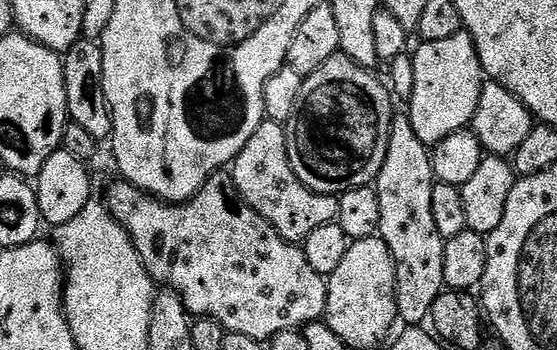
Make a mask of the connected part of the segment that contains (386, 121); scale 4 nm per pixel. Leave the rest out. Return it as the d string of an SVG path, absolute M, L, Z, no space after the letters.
M337 54L304 77L302 94L298 94L298 106L294 106L286 131L290 166L310 190L339 197L341 192L369 187L382 170L392 133L394 97L376 74Z

